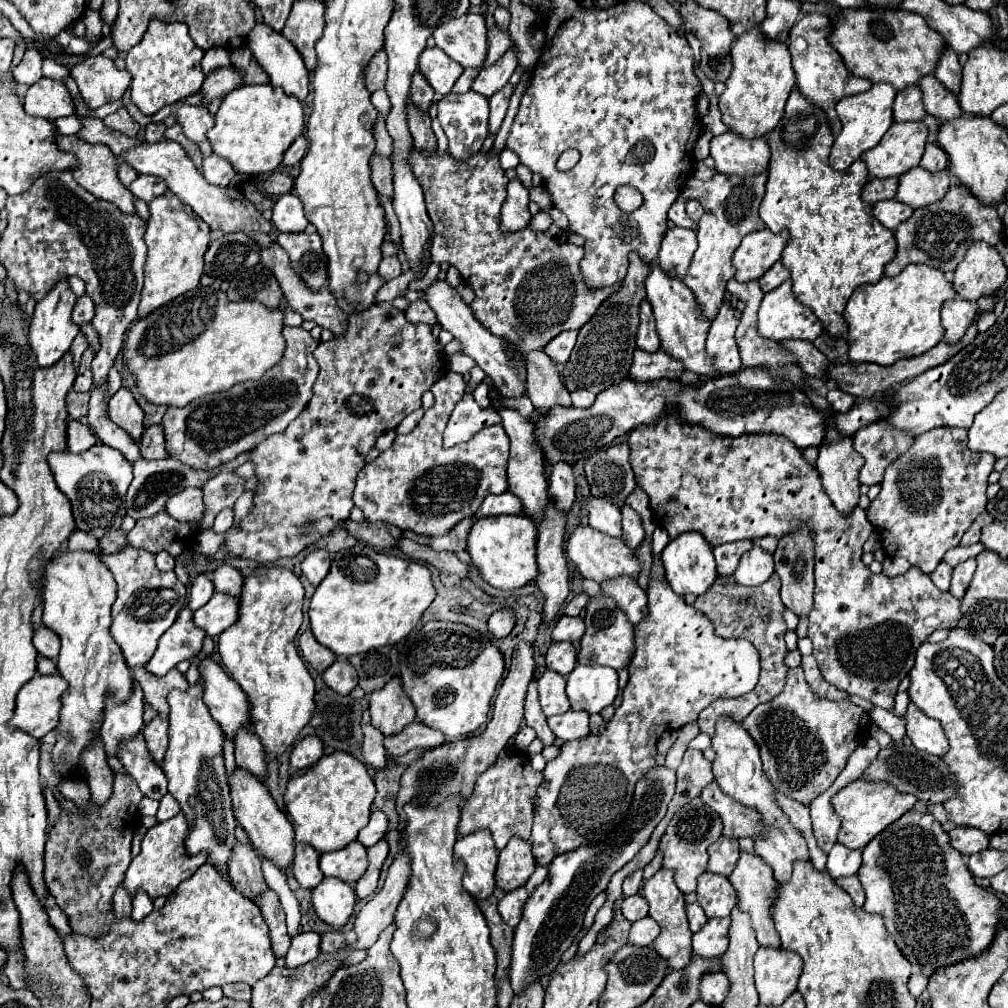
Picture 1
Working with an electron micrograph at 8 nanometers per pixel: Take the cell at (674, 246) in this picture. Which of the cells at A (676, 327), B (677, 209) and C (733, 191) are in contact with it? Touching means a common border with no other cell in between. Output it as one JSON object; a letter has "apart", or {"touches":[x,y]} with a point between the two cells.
{"A":{"touches":[666,272]},"B":{"touches":[685,227]},"C":{"touches":[692,254]}}

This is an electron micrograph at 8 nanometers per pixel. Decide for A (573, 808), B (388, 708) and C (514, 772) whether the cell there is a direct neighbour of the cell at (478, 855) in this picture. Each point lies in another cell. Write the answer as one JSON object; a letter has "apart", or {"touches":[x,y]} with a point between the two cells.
{"A":"apart","B":"apart","C":{"touches":[478,830]}}

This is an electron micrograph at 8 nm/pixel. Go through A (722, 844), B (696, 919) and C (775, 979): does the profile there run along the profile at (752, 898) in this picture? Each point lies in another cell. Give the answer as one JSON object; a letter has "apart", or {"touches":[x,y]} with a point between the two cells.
{"A":{"touches":[735,864]},"B":"apart","C":{"touches":[770,947]}}

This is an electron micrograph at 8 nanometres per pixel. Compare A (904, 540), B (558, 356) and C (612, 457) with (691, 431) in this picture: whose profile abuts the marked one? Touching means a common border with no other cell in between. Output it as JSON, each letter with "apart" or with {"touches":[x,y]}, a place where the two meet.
{"A":{"touches":[870,522]},"B":"apart","C":{"touches":[630,463]}}

